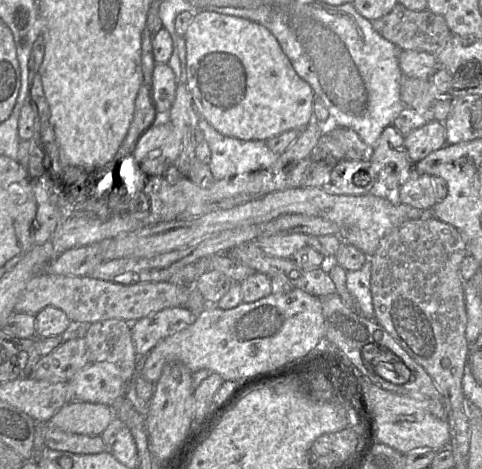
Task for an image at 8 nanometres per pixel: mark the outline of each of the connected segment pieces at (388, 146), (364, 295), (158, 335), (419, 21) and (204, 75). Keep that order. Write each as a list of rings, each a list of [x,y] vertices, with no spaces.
[[[393,125],[386,127],[376,144],[370,159],[377,181],[383,182],[392,192],[399,193],[401,186],[413,176],[414,163],[408,157],[405,145],[405,136]]]
[[[371,257],[356,271],[347,271],[347,289],[355,300],[355,308],[366,318],[375,319],[371,292]]]
[[[168,307],[130,323],[135,351],[144,358],[163,338],[195,321],[196,313],[185,307]]]
[[[397,3],[383,17],[371,21],[373,28],[401,50],[436,55],[452,34],[443,15],[428,9],[413,11]]]
[[[204,11],[196,14],[183,35],[186,47],[186,75],[185,83],[191,93],[196,111],[219,133],[240,140],[266,141],[285,131],[304,129],[311,120],[315,94],[311,86],[301,79],[295,72],[289,59],[284,54],[279,42],[264,26],[245,18],[225,15],[213,11]]]

